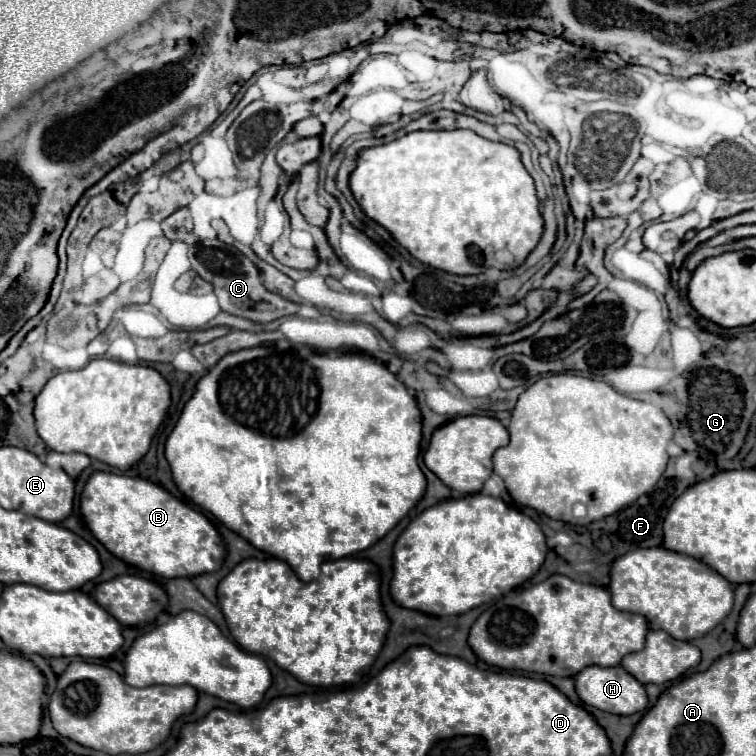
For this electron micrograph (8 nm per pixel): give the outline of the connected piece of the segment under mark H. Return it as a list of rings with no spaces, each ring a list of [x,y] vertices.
[[[599,665],[585,667],[581,673],[575,675],[575,687],[577,687],[577,695],[583,703],[597,707],[601,711],[607,711],[607,713],[615,713],[615,715],[633,715],[637,711],[643,711],[649,703],[645,685],[639,683],[633,675],[629,675],[621,665],[611,667],[611,669],[605,669]]]

